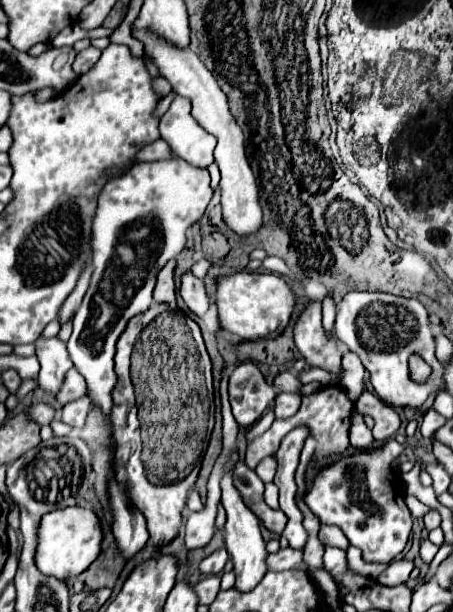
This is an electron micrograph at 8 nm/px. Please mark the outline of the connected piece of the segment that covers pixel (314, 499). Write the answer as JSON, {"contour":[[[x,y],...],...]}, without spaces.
{"contour":[[[391,438],[379,450],[341,458],[315,476],[313,486],[305,496],[305,502],[319,516],[319,520],[323,524],[339,526],[345,532],[345,536],[349,538],[349,544],[363,550],[365,562],[391,562],[407,546],[407,540],[411,534],[413,518],[403,500],[403,482],[391,470],[391,462],[397,459],[401,452],[405,452],[405,444],[399,444],[395,438]]]}

